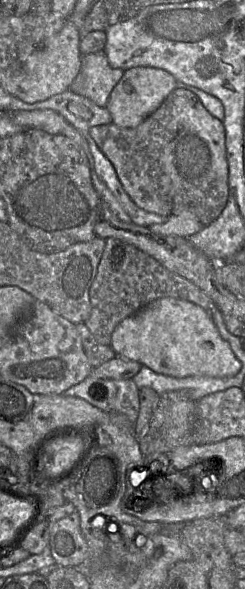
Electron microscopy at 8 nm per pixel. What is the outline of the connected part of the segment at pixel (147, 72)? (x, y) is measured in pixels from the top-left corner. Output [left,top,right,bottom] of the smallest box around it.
[107,66,178,128]

